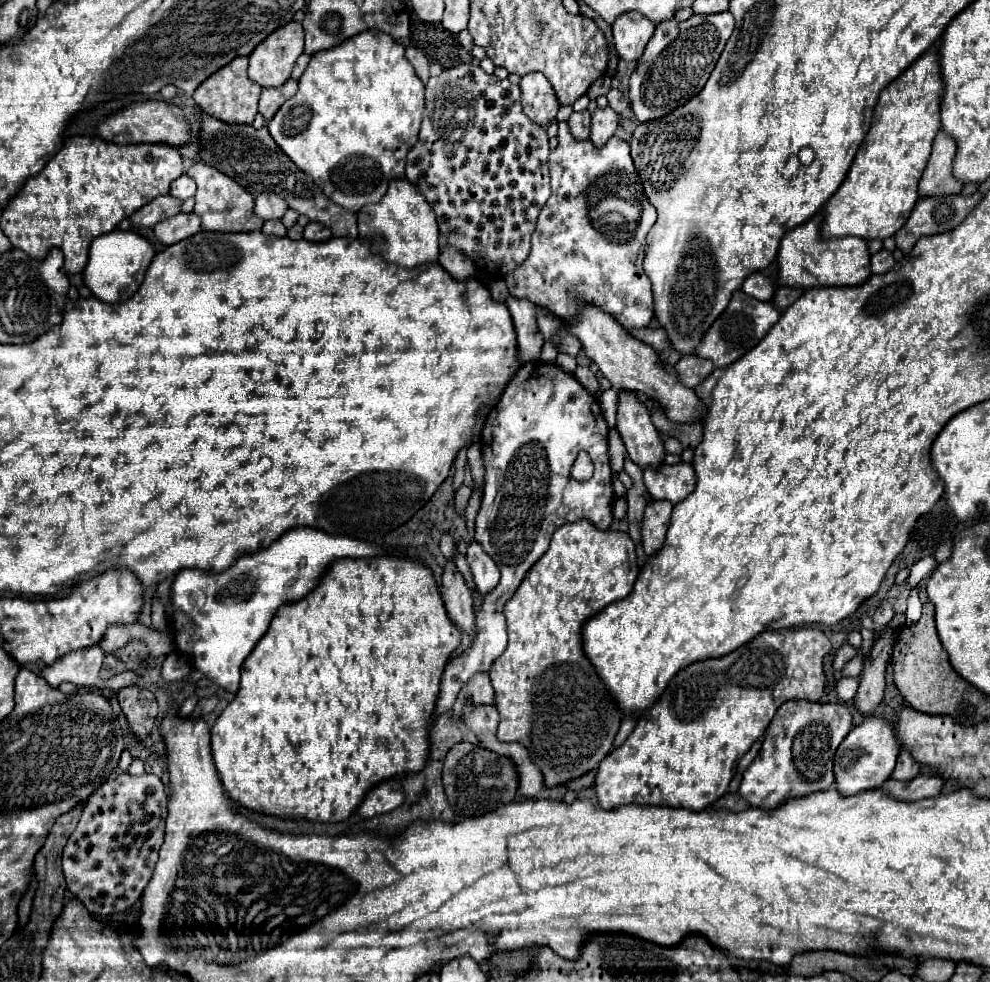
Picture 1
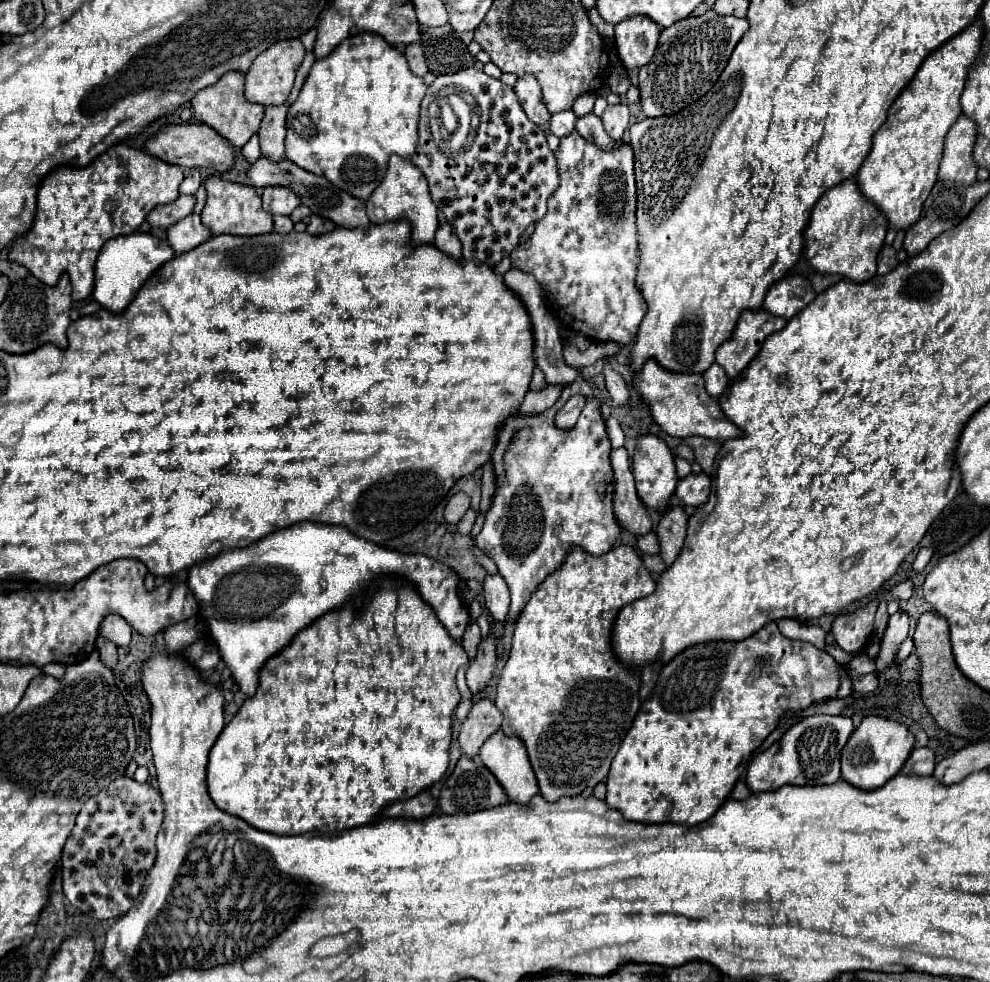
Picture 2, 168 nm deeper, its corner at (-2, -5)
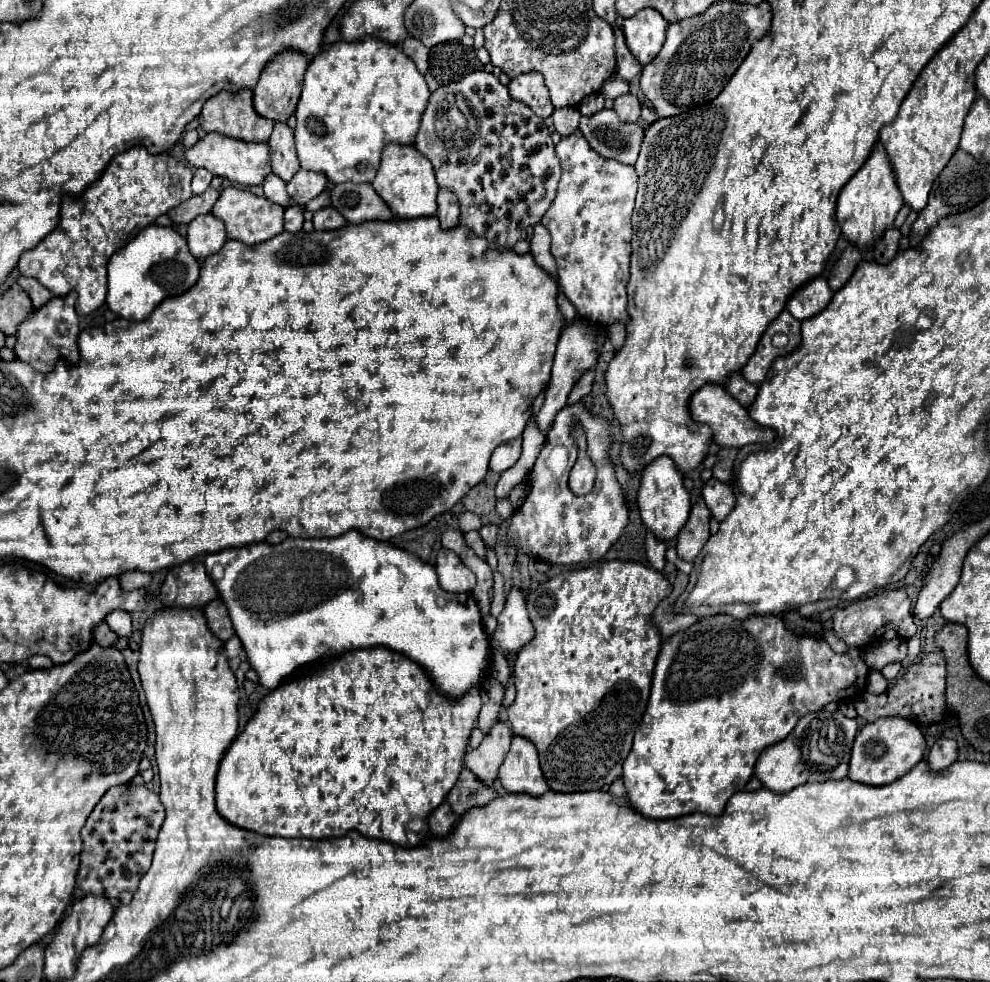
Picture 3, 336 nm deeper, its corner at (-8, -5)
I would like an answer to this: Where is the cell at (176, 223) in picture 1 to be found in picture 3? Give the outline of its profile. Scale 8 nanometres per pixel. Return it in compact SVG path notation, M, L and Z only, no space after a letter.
M205 214L195 218L187 228L187 242L191 254L203 262L207 256L219 252L227 242L227 232L221 220L213 214Z

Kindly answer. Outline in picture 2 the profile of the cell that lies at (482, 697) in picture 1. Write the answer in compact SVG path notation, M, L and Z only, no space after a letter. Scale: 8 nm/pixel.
M479 698L473 702L467 718L463 720L461 734L459 734L459 744L461 752L467 754L469 758L475 758L479 754L481 744L501 728L501 712L497 710L495 702L489 698Z

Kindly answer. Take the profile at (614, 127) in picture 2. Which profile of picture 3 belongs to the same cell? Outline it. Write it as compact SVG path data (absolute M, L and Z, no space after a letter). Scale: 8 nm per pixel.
M631 92L623 94L623 96L615 98L613 110L617 112L617 116L623 122L639 122L639 118L641 118L641 100L637 96L633 96Z

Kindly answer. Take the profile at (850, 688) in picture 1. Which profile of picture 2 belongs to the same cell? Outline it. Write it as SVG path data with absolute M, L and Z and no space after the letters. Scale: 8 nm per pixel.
M865 674L857 680L853 680L853 686L857 692L871 692L877 688L877 676L875 674Z

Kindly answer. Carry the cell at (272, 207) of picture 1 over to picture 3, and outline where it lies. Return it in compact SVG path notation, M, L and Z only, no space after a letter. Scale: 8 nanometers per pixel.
M299 170L293 180L287 184L287 192L291 198L299 204L305 206L309 200L319 196L327 188L327 176L319 172L309 172L309 170Z

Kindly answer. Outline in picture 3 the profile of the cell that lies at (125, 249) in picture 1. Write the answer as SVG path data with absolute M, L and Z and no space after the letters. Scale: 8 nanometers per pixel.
M151 224L109 260L107 306L127 320L145 320L159 302L187 292L199 280L201 262L189 252L187 240L167 226Z

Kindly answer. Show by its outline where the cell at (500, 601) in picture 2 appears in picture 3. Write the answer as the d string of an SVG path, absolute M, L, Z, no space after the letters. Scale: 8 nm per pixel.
M513 588L499 616L497 630L491 634L491 646L507 658L517 654L533 636L535 630L525 610L525 596Z

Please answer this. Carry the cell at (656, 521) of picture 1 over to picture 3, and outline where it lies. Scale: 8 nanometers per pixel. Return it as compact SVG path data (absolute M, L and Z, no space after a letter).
M699 498L691 508L685 528L677 536L679 558L683 558L687 562L695 560L695 556L699 554L699 550L703 548L703 544L709 538L709 520L711 520L711 512L709 512L707 504L703 502L703 498Z

